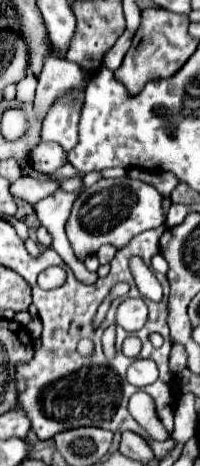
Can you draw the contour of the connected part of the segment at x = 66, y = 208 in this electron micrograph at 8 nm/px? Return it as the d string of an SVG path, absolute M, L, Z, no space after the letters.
M56 191L54 195L38 201L34 205L34 209L36 209L36 217L38 217L40 225L44 225L52 233L54 243L56 243L56 253L72 269L76 279L82 281L82 283L94 283L98 279L98 275L90 273L84 267L84 263L74 257L74 251L70 249L70 241L68 241L68 237L64 233L64 225L66 225L68 217L70 217L70 209L72 209L76 197L78 197L78 193Z

